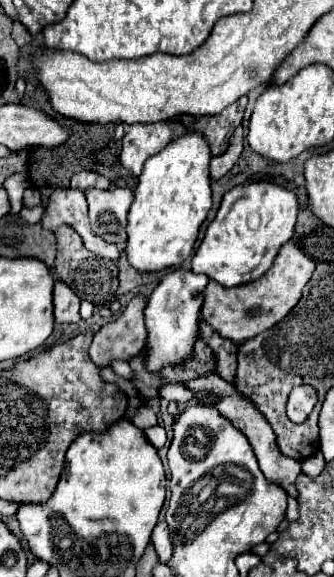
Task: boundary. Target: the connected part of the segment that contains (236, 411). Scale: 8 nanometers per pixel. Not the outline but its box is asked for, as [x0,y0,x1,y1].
[185,375,301,499]

